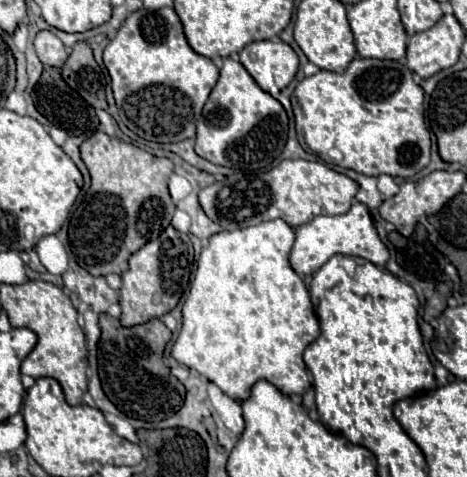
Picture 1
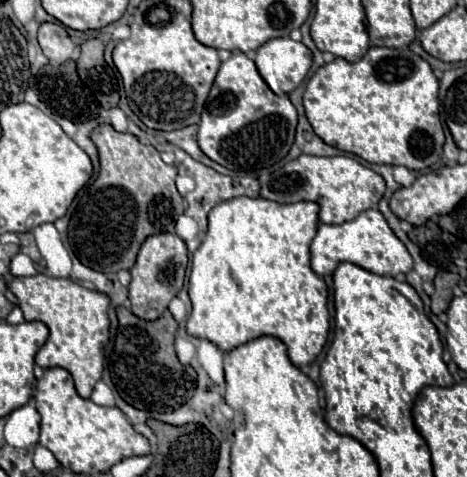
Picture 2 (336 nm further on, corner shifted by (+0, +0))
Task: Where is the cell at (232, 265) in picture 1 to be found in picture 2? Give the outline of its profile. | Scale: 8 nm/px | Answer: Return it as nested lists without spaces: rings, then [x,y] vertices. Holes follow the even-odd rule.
[[[238,196],[232,200],[224,200],[220,204],[216,204],[210,214],[208,214],[208,232],[206,238],[202,242],[202,246],[194,252],[192,258],[192,272],[190,272],[190,284],[188,284],[188,294],[192,300],[192,314],[188,318],[188,334],[196,336],[196,338],[208,338],[214,344],[218,344],[222,350],[232,350],[238,344],[244,344],[248,340],[254,340],[262,334],[272,334],[276,338],[280,338],[286,346],[288,346],[288,356],[296,366],[306,366],[310,362],[314,362],[314,358],[322,352],[326,340],[328,340],[328,332],[330,332],[330,314],[328,314],[328,288],[326,282],[314,274],[312,266],[310,266],[310,242],[316,236],[316,228],[318,228],[318,204],[314,202],[294,202],[294,204],[274,204],[274,200],[262,200],[260,196],[250,198],[250,196]]]

